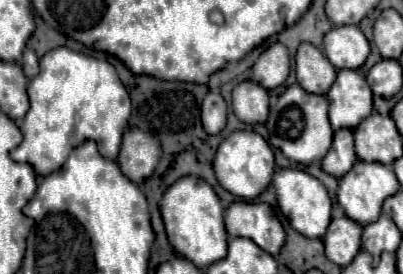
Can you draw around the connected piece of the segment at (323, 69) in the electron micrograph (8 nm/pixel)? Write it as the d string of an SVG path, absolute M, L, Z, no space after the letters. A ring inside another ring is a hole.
M301 43L295 55L295 69L297 69L297 81L305 91L325 95L335 79L335 67L329 63L329 59L323 55L321 49L309 43Z

